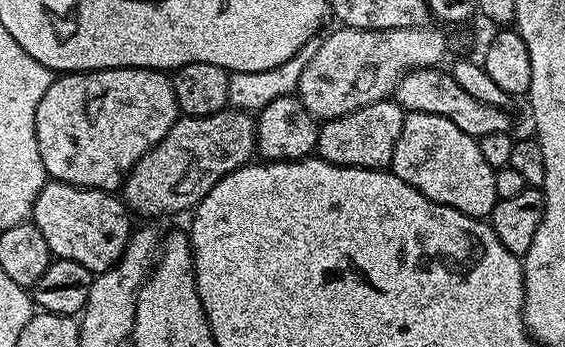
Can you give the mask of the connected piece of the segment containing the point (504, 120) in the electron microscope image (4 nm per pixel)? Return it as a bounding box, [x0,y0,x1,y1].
[392,67,510,138]

